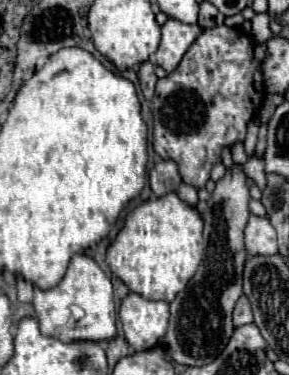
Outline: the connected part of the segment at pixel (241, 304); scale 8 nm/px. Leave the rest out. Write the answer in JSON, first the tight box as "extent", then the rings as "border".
{"extent":[234,296,252,326],"border":[[[242,296],[238,300],[238,304],[234,306],[234,326],[244,326],[244,324],[250,324],[252,322],[252,308],[250,308],[250,302],[246,296]]]}

